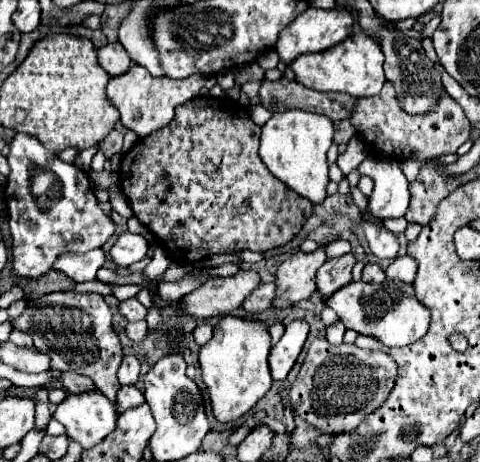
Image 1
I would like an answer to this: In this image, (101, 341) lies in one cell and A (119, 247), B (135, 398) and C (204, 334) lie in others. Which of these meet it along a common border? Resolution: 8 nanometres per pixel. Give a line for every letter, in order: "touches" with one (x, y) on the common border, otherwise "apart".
A: apart
B: touches (115, 394)
C: apart

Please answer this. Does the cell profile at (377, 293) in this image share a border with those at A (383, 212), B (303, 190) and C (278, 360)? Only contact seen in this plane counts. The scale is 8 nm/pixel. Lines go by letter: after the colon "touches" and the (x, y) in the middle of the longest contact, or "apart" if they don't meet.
A: apart
B: apart
C: apart

